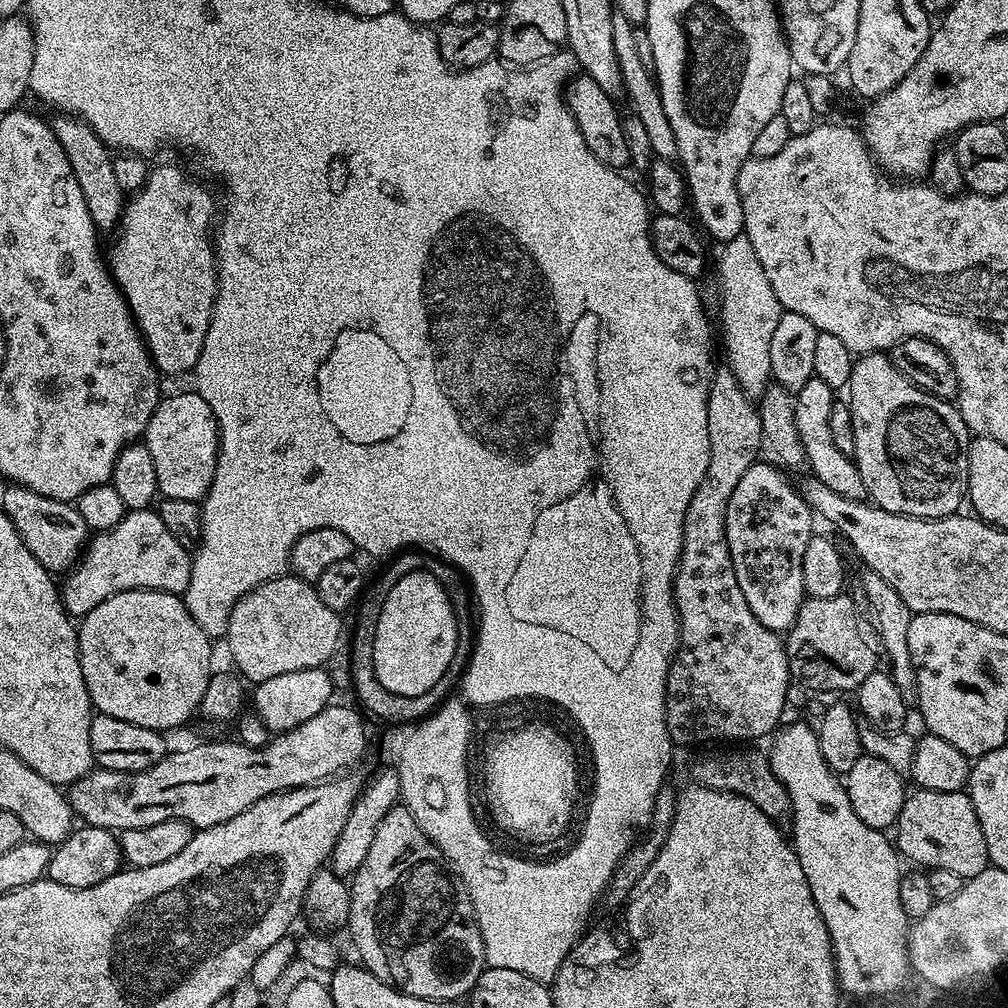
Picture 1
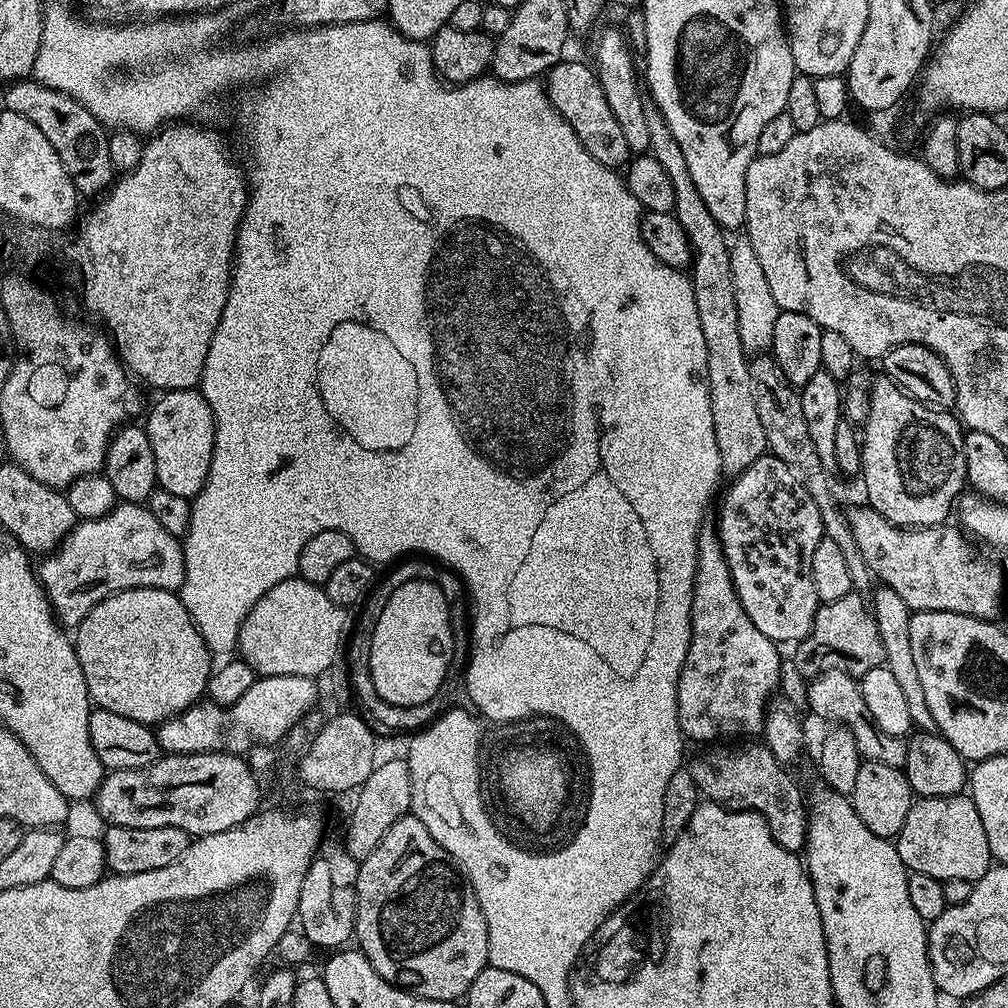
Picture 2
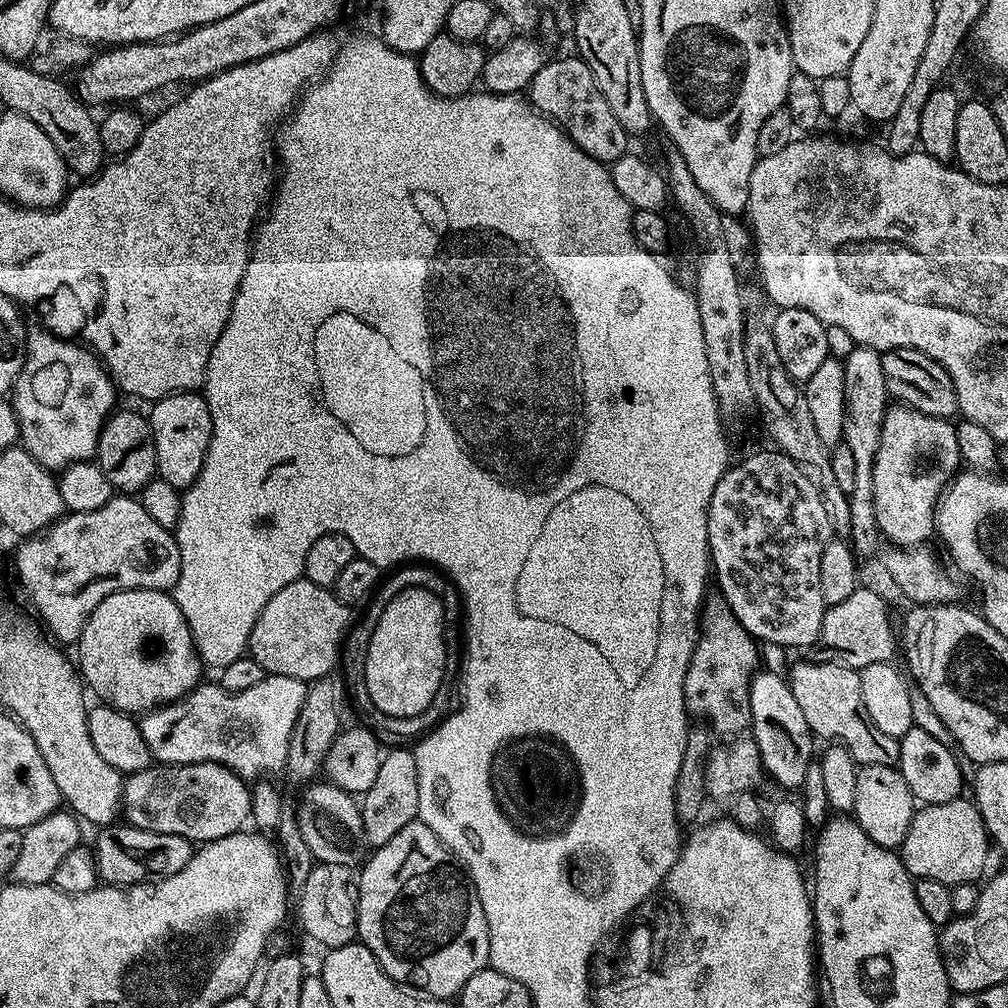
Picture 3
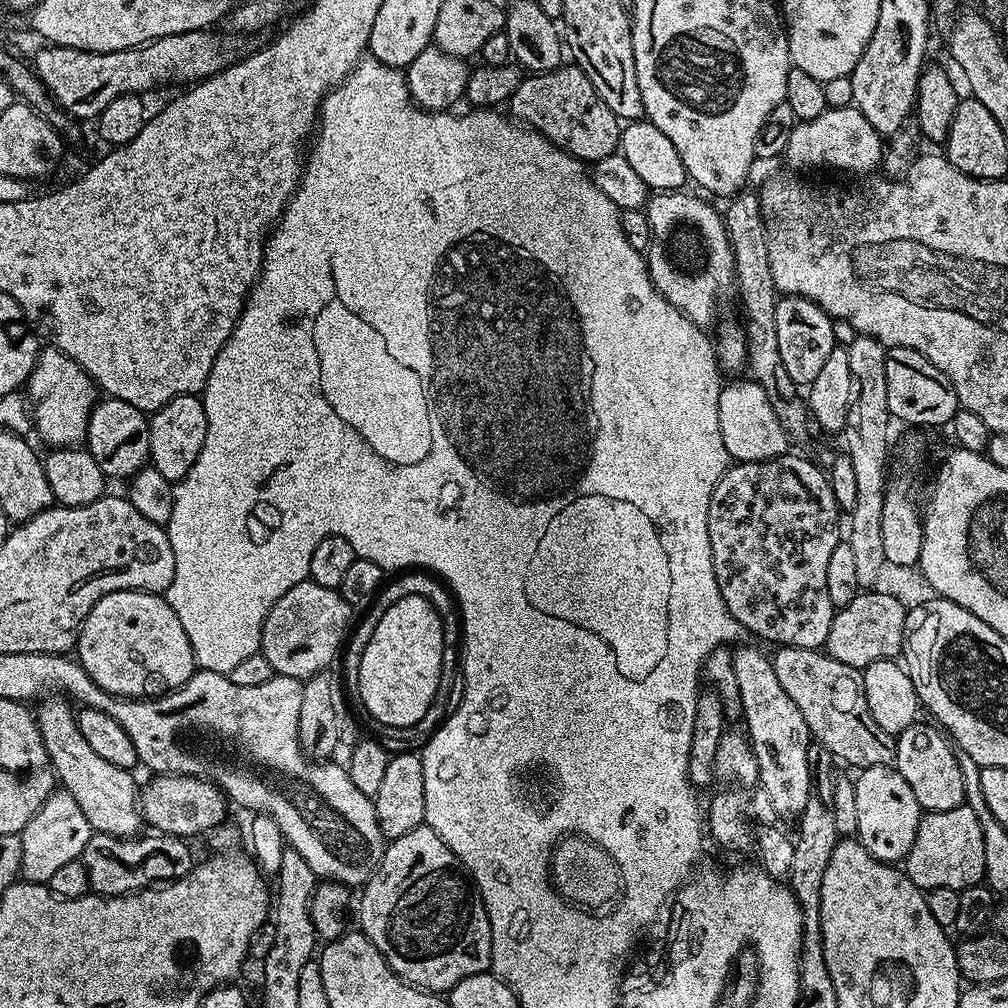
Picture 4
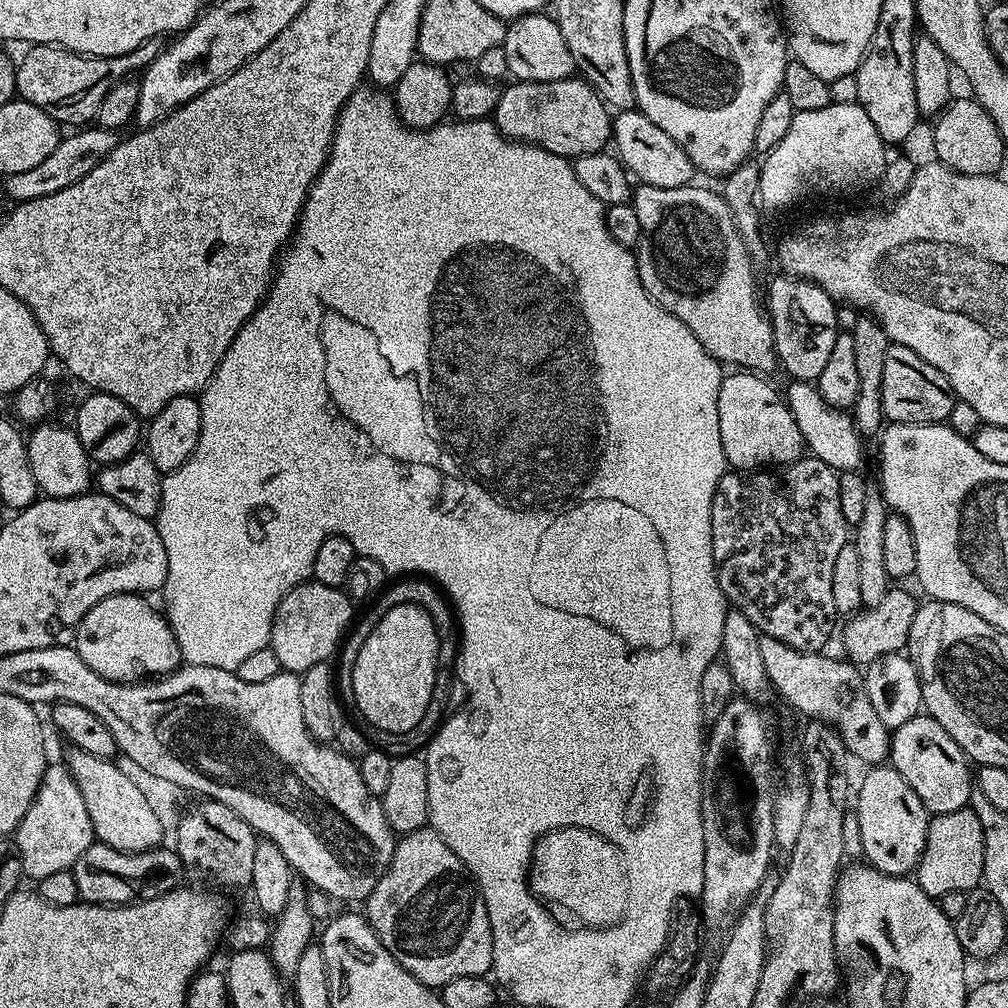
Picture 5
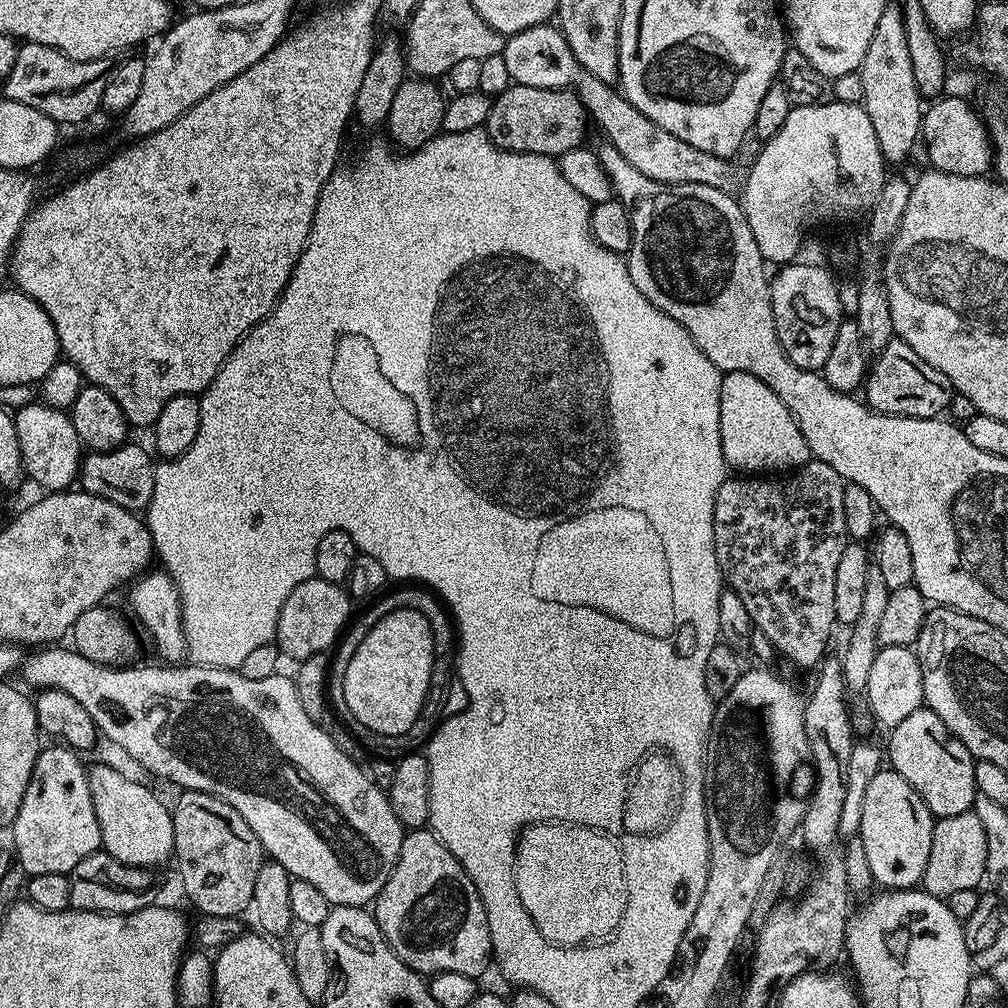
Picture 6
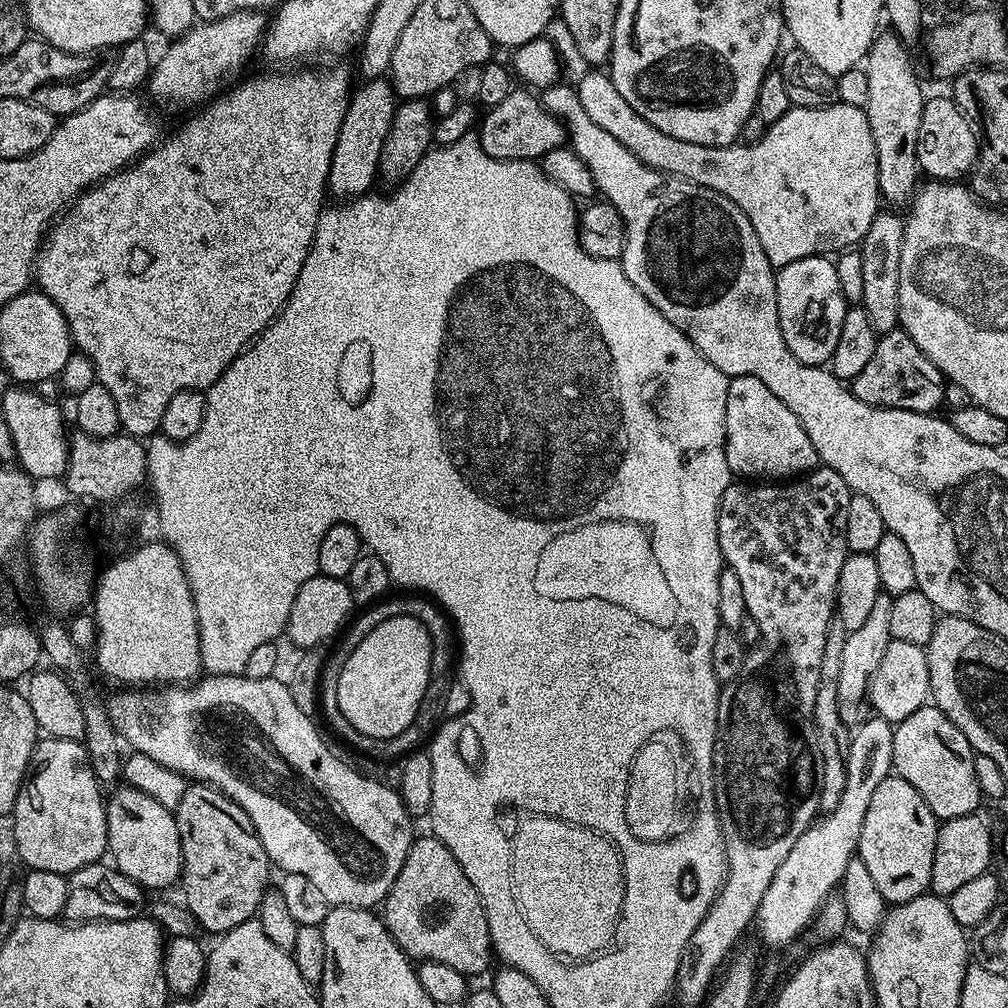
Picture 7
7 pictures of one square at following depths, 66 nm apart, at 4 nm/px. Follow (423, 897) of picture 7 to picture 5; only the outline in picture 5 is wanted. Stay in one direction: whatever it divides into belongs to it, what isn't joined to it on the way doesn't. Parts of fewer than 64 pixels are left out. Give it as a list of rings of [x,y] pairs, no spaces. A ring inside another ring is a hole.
[[[431,827],[405,832],[397,839],[390,866],[368,895],[366,907],[366,919],[374,934],[378,934],[378,942],[382,942],[397,962],[427,988],[440,990],[454,982],[454,978],[487,977],[492,972],[492,931],[480,889],[458,854],[454,854]]]

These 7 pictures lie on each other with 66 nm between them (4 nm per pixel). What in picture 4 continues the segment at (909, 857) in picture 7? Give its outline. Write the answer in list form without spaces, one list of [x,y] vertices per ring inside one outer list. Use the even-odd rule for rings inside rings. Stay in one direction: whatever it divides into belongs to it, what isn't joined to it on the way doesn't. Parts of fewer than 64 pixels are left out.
[[[886,764],[859,769],[854,783],[854,798],[858,801],[856,836],[861,846],[886,864],[903,861],[910,846],[914,846],[914,834],[918,834],[922,815],[918,798],[914,798],[914,790],[910,790],[906,778],[898,774],[895,766]]]

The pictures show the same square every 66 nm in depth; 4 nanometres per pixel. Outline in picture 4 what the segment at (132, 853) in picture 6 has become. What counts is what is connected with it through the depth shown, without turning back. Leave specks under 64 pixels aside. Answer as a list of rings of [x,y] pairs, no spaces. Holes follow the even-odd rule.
[[[44,698],[39,701],[38,707],[34,712],[36,724],[40,727],[42,742],[46,746],[46,754],[56,773],[59,787],[68,792],[74,802],[78,802],[93,833],[135,837],[141,831],[142,817],[138,785],[132,780],[131,771],[114,766],[114,762],[106,762],[106,758],[101,758],[86,743],[86,738],[82,738],[82,730],[78,730],[73,705],[67,699]]]

